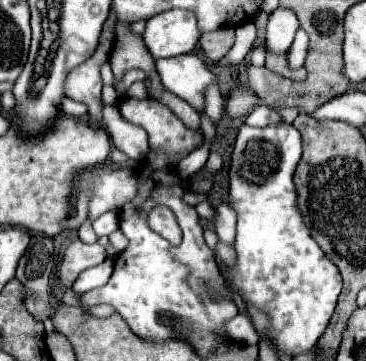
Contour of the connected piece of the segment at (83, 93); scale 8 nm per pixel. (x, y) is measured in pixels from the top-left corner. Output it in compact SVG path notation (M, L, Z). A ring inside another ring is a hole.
M115 34L107 42L99 44L93 56L89 56L89 60L73 68L69 72L69 78L65 80L65 94L77 102L85 102L89 106L89 114L95 120L101 120L101 112L103 112L99 70L101 70L101 64L109 60L113 44L115 44Z

